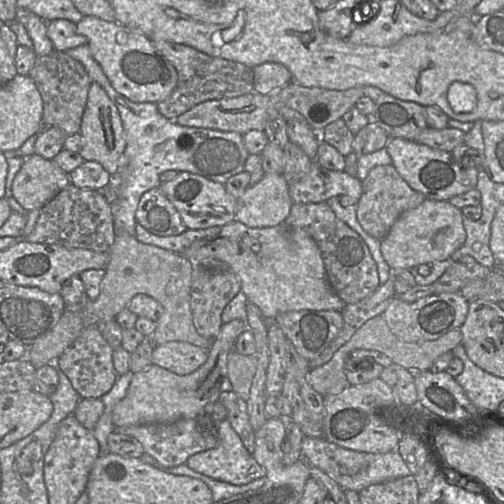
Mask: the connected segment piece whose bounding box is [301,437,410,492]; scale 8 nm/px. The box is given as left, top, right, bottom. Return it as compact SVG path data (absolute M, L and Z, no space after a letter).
M304 437L301 441L301 458L310 466L321 469L345 490L360 492L377 483L410 474L410 470L397 450L387 453L369 453L341 447L323 438Z

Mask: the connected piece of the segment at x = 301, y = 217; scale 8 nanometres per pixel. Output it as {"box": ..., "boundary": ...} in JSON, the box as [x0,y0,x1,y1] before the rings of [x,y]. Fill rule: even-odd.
{"box":[284,202,380,304],"boundary":[[[327,202],[293,203],[284,224],[304,229],[317,243],[331,288],[346,303],[354,304],[380,285],[378,267],[362,237],[340,220]]]}

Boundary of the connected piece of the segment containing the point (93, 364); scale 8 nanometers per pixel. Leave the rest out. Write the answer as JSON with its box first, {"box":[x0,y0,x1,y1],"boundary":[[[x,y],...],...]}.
{"box":[54,325,118,398],"boundary":[[[101,325],[85,326],[81,334],[55,361],[54,365],[70,380],[80,398],[101,398],[110,391],[118,376],[113,364],[114,349],[108,344],[101,333]]]}

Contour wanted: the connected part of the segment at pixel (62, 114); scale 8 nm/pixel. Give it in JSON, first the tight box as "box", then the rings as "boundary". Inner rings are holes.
{"box":[28,51,92,135],"boundary":[[[54,51],[45,56],[37,56],[28,76],[33,80],[42,97],[44,127],[58,127],[66,135],[79,133],[92,84],[83,64],[65,52]]]}

